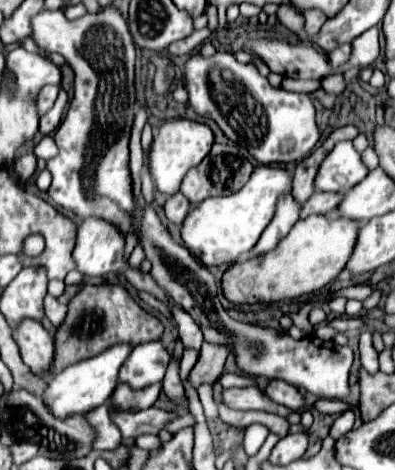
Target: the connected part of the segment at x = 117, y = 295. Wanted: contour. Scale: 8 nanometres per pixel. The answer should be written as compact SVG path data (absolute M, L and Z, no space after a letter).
M110 283L84 285L82 291L70 299L66 321L56 331L54 343L58 347L58 361L54 361L54 373L50 373L50 377L44 379L50 381L66 365L92 357L94 353L100 353L102 349L108 349L114 343L124 341L138 345L146 341L156 341L162 337L162 331L164 331L162 321L144 311L122 285L110 285Z

